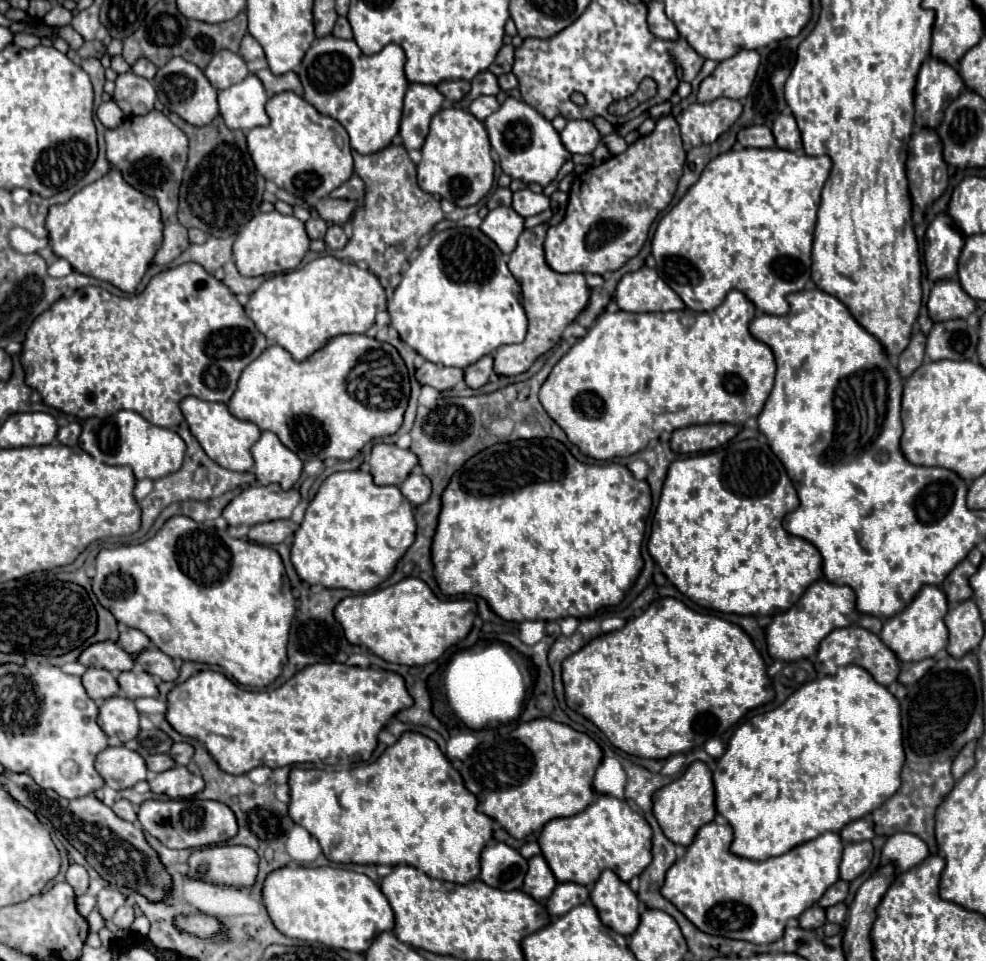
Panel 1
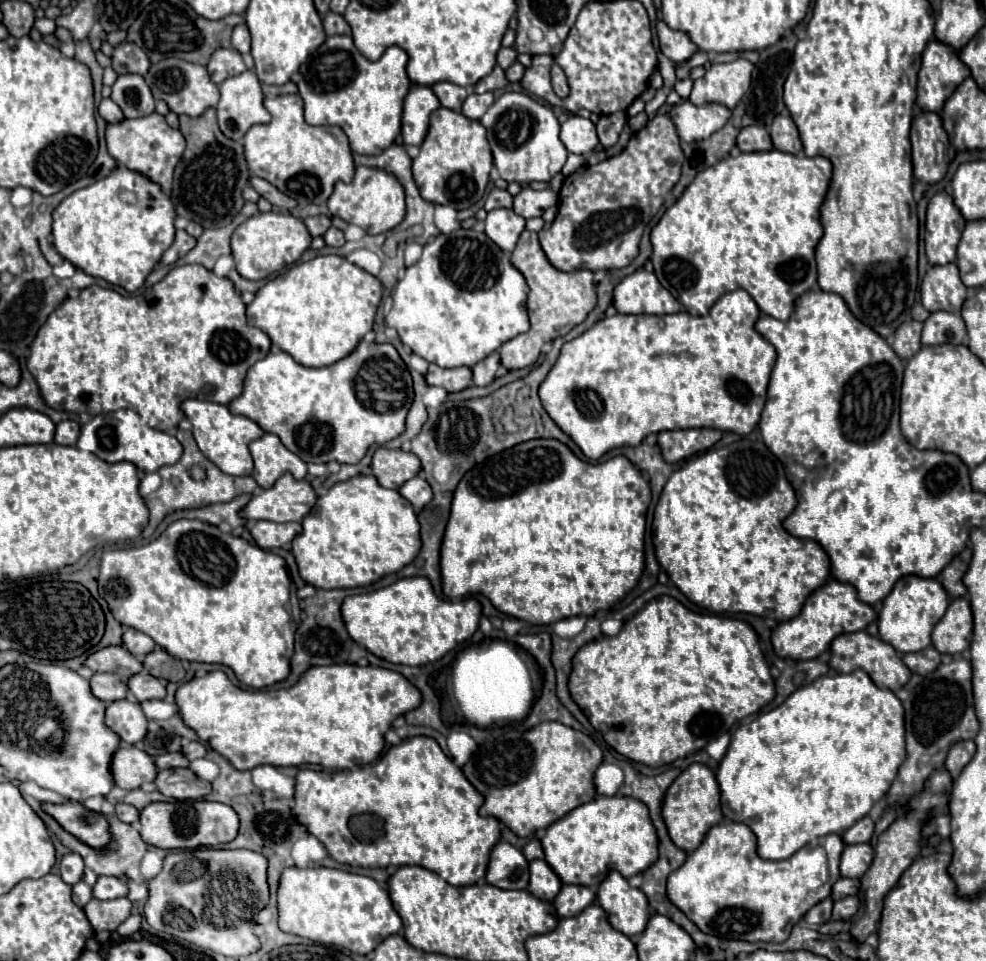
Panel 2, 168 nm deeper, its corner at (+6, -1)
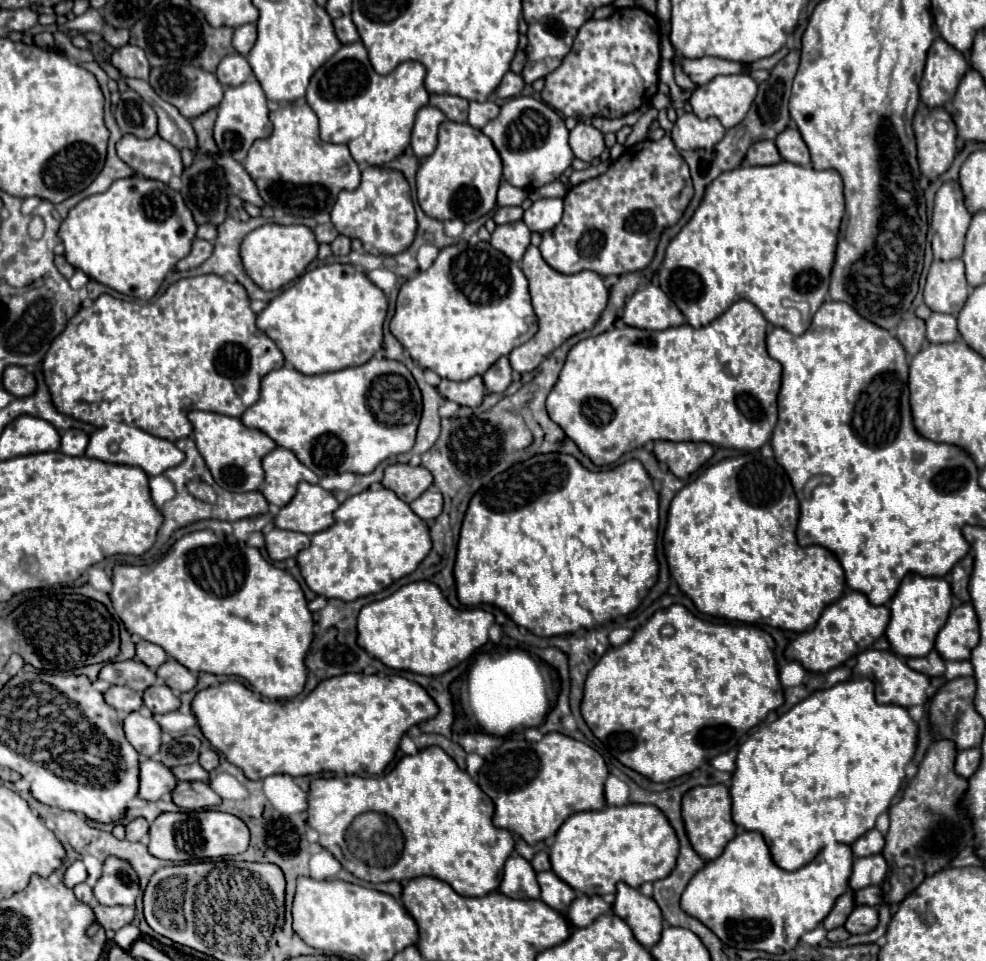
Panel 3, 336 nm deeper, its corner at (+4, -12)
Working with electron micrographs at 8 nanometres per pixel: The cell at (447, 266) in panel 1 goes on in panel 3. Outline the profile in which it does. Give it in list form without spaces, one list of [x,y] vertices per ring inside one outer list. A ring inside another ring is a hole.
[[[460,242],[442,248],[434,264],[406,280],[396,300],[396,314],[390,322],[390,332],[422,366],[434,370],[440,378],[468,380],[484,374],[500,356],[510,354],[516,346],[528,342],[538,330],[538,318],[530,304],[528,280],[520,266],[508,256],[494,250],[488,242]]]

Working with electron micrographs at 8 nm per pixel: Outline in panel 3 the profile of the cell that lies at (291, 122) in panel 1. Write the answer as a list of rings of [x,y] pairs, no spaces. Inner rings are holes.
[[[290,104],[270,112],[274,132],[266,140],[256,140],[244,162],[262,200],[274,210],[296,218],[328,222],[340,190],[356,190],[360,168],[344,144],[328,144],[318,136],[318,118],[308,104]],[[344,164],[344,168],[340,168]]]

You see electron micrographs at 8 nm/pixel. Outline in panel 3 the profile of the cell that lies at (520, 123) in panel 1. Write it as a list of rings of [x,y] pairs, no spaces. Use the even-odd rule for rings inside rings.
[[[532,96],[510,98],[502,108],[498,118],[490,120],[482,132],[494,142],[496,150],[504,162],[504,178],[522,190],[536,190],[548,182],[558,180],[564,170],[572,164],[574,152],[568,144],[568,128],[564,118]]]

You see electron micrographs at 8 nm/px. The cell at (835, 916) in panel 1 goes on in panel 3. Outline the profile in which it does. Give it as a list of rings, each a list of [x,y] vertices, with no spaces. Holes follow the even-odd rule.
[[[856,906],[846,920],[846,930],[850,934],[866,934],[878,924],[878,910],[872,906]]]

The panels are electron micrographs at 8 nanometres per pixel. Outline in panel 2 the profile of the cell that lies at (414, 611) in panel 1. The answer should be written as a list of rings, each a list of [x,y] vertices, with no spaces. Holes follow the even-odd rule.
[[[406,577],[384,589],[366,595],[350,595],[346,597],[346,601],[342,601],[342,621],[346,621],[346,631],[350,633],[350,637],[376,657],[396,665],[424,665],[442,659],[458,643],[472,637],[472,633],[478,629],[480,611],[482,607],[476,599],[462,601],[438,599],[426,577]]]

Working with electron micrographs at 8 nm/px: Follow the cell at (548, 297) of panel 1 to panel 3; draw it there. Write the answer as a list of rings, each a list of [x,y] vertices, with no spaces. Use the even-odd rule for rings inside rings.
[[[528,246],[522,262],[520,262],[522,272],[526,274],[530,282],[530,296],[532,296],[532,306],[534,312],[540,320],[538,332],[522,346],[514,348],[510,352],[510,364],[516,372],[532,372],[548,354],[552,354],[558,346],[562,346],[570,336],[594,328],[598,322],[600,314],[604,312],[608,304],[608,294],[610,290],[604,284],[604,278],[598,276],[596,272],[578,272],[578,274],[560,274],[554,268],[550,268],[540,250],[536,246]]]

